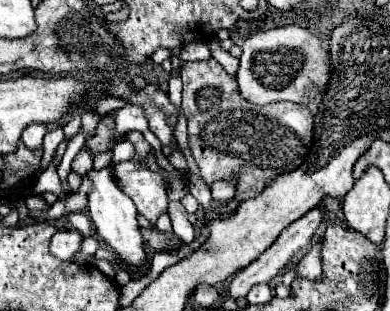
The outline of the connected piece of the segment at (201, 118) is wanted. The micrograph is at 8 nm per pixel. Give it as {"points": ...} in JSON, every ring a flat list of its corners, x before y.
{"points":[[213,58,181,66,183,110,189,122,189,150,205,184,237,178,237,200,259,194,267,182,303,164,313,138,313,114,293,102,257,106,239,96,237,80]]}

